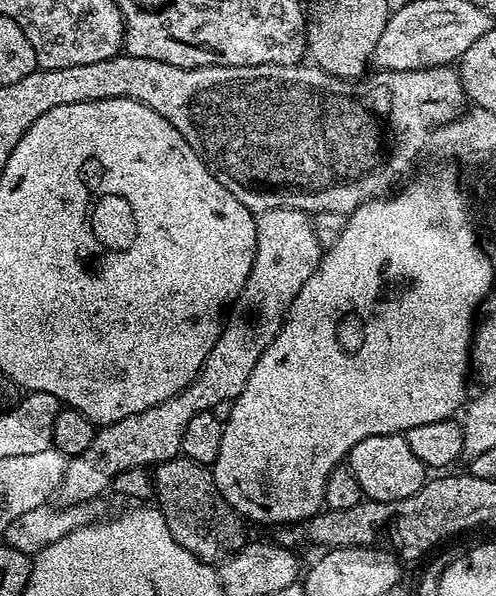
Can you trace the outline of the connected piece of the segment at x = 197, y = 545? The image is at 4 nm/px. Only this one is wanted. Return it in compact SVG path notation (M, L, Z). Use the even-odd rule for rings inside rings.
M183 456L165 460L153 469L152 488L172 538L207 564L217 565L231 558L247 543L243 519L220 494L214 473L207 465Z

